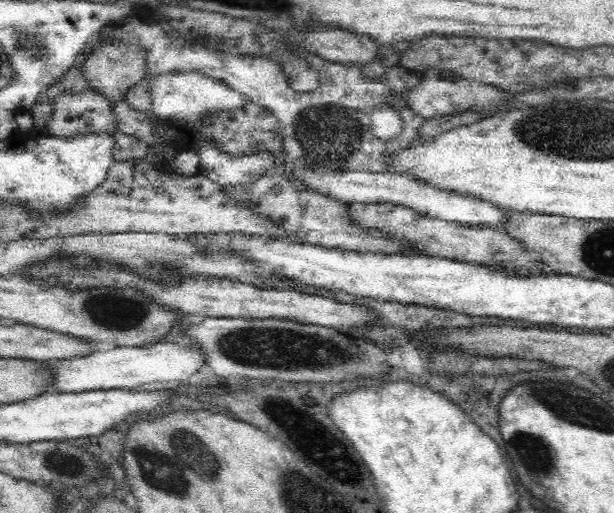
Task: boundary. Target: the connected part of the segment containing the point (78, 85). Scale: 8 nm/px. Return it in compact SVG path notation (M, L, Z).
M96 37L88 40L85 48L77 55L75 64L67 72L59 75L50 85L46 86L43 98L48 101L55 101L58 97L65 95L80 94L83 90L95 90L95 87L89 83L89 79L83 75L84 63L88 60L87 55L93 55L96 52L96 44L93 44Z

